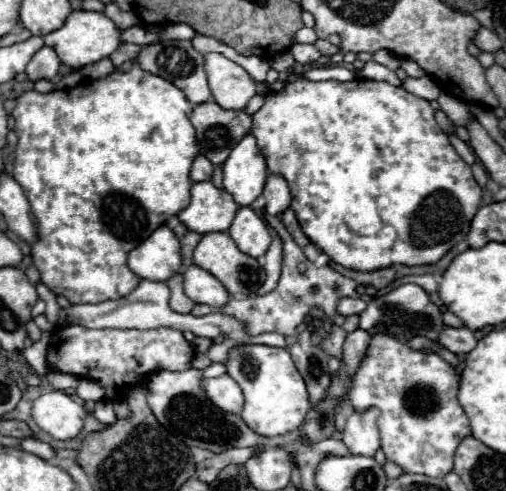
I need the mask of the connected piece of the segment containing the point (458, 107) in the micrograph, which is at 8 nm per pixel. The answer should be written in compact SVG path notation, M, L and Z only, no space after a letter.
M442 94L440 98L438 98L438 102L440 102L440 110L452 120L452 123L457 126L466 126L468 124L468 120L470 120L470 110L468 110L468 104L462 100L458 100L456 96L452 96L452 94Z

